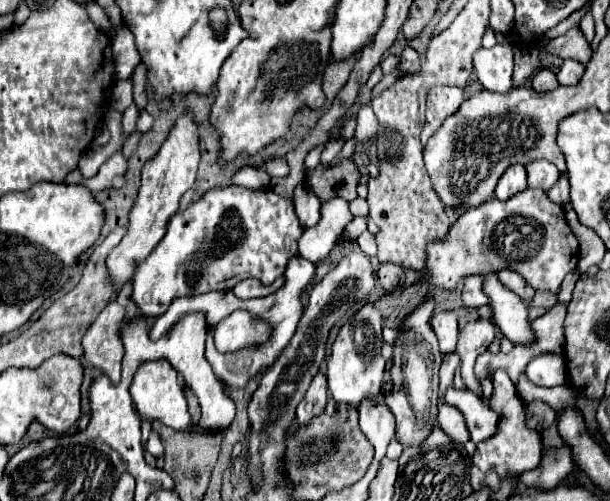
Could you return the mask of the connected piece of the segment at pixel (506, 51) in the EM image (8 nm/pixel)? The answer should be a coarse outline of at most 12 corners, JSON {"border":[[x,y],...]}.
{"border":[[513,46],[479,48],[473,68],[485,90],[513,88]]}

